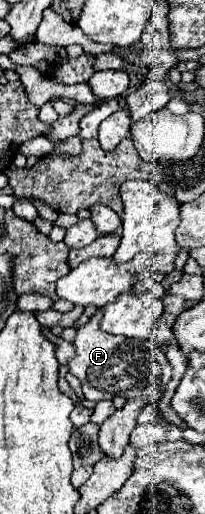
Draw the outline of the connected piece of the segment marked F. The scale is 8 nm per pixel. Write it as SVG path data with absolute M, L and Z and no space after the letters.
M97 311L97 315L89 319L89 323L81 325L77 329L75 339L71 341L75 347L75 357L69 359L67 367L69 373L81 381L83 397L89 401L113 399L115 395L121 395L125 399L141 397L149 405L157 405L157 401L165 391L165 385L171 381L171 365L163 349L153 347L141 339L107 335L99 329L99 321L101 311Z

